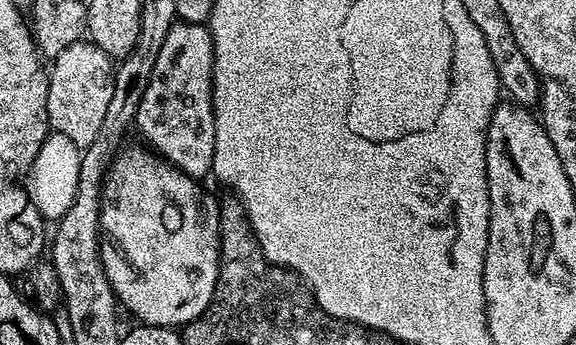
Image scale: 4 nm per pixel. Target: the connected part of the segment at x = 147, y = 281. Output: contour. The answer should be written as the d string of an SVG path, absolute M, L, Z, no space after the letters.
M144 145L138 147L122 146L113 156L113 162L109 164L107 178L101 184L101 264L105 270L105 276L113 296L117 298L118 304L125 307L134 315L138 324L147 327L172 327L180 329L186 323L195 321L211 305L211 297L217 288L217 275L221 271L221 209L219 199L213 195L208 195L201 188L202 184L190 175L184 175L178 167L172 167L167 160L160 155L149 150Z

